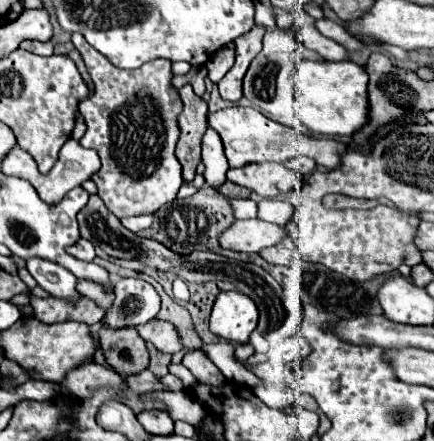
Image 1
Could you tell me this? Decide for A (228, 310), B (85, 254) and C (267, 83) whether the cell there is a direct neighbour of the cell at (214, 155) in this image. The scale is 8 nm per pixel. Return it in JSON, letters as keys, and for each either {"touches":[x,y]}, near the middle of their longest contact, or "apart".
{"A":"apart","B":"apart","C":"apart"}

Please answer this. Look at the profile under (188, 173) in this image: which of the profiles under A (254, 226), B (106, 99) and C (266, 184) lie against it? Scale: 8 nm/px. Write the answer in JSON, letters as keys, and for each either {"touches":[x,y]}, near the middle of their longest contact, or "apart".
{"A":"apart","B":{"touches":[179,136]},"C":"apart"}

